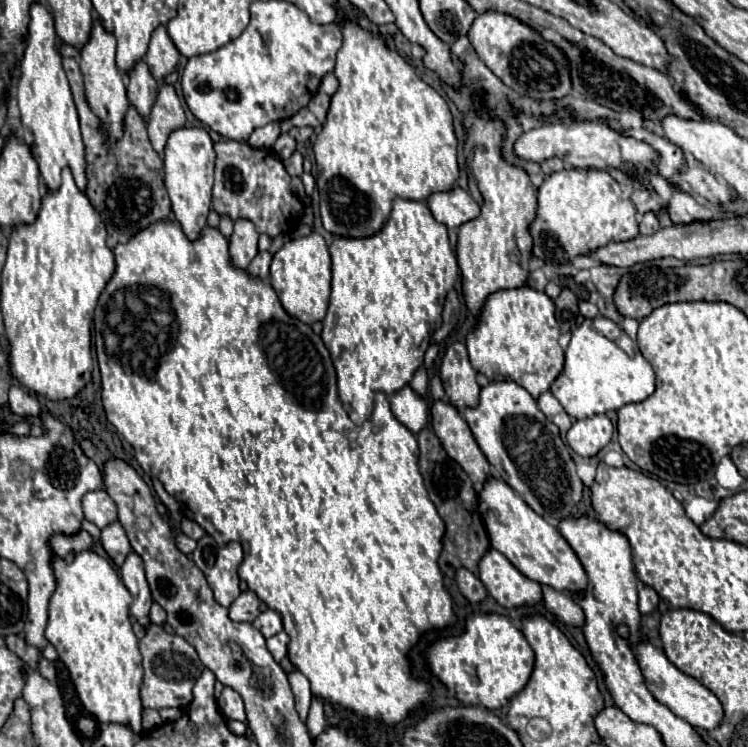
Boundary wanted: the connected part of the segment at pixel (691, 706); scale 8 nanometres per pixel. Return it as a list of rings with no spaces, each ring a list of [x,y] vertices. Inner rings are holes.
[[[639,642],[635,646],[635,654],[637,654],[637,660],[639,660],[641,668],[643,668],[643,676],[645,676],[647,688],[671,712],[675,712],[679,718],[687,720],[695,728],[703,728],[703,730],[713,730],[713,728],[717,728],[723,722],[723,706],[721,706],[719,698],[711,690],[707,690],[699,680],[695,680],[695,678],[683,674],[681,670],[677,670],[667,660],[663,650],[655,648],[651,642]]]

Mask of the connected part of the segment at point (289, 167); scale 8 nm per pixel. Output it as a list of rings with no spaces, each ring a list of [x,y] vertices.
[[[293,152],[291,158],[283,160],[285,164],[285,170],[289,172],[289,176],[301,176],[303,174],[303,158],[299,152]]]

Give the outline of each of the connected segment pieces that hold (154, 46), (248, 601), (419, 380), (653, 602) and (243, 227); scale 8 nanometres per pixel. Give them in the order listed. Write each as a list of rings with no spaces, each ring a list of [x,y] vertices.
[[[165,26],[155,28],[151,42],[149,42],[149,50],[145,54],[145,64],[149,66],[153,78],[161,82],[169,72],[175,70],[177,62],[179,62],[179,50],[169,38]]]
[[[253,590],[241,592],[237,600],[229,606],[229,618],[233,622],[253,622],[259,616],[259,598]]]
[[[417,368],[417,372],[415,372],[415,376],[411,378],[411,382],[409,382],[409,386],[419,394],[419,396],[425,396],[425,392],[427,392],[427,372],[425,372],[425,368]]]
[[[643,586],[639,592],[639,610],[641,614],[651,614],[659,604],[659,596],[651,586]]]
[[[235,220],[229,254],[237,268],[245,270],[249,262],[257,256],[257,238],[259,232],[255,224],[251,224],[251,220]]]

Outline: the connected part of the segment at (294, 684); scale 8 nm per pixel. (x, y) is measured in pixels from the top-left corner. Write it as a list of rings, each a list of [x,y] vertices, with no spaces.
[[[291,670],[287,674],[289,684],[291,684],[291,692],[295,696],[295,708],[299,712],[299,716],[303,720],[307,720],[307,712],[311,706],[311,688],[309,688],[309,680],[305,674],[301,674],[299,670]]]

